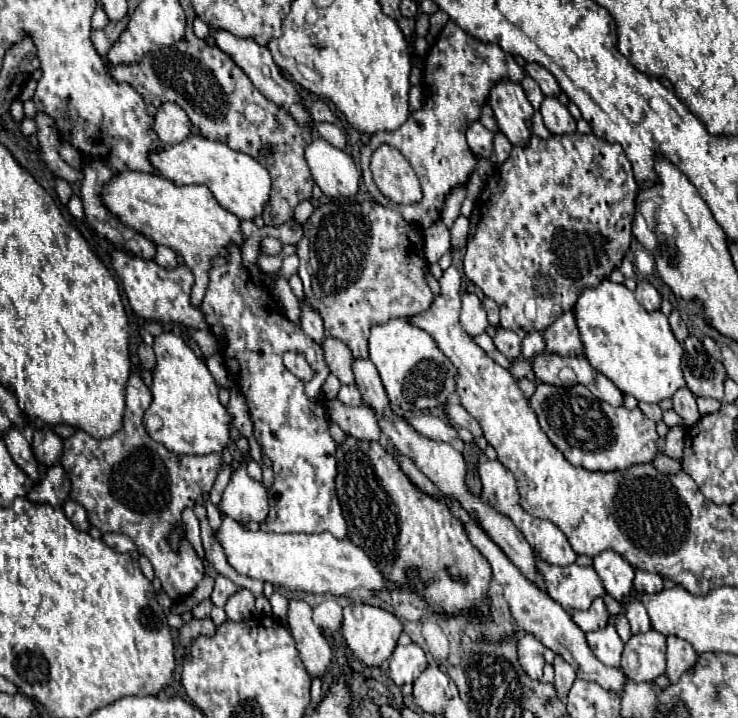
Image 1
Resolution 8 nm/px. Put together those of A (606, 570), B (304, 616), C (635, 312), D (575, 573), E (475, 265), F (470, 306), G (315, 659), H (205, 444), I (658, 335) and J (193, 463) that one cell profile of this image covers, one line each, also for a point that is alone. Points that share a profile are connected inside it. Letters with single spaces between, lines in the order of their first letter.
A
B G
C I
D
E
F
H
J

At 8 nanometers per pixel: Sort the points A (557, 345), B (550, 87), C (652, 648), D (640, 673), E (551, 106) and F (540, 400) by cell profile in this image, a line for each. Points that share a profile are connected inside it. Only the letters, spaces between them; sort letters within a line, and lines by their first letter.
A
B
C D
E
F

